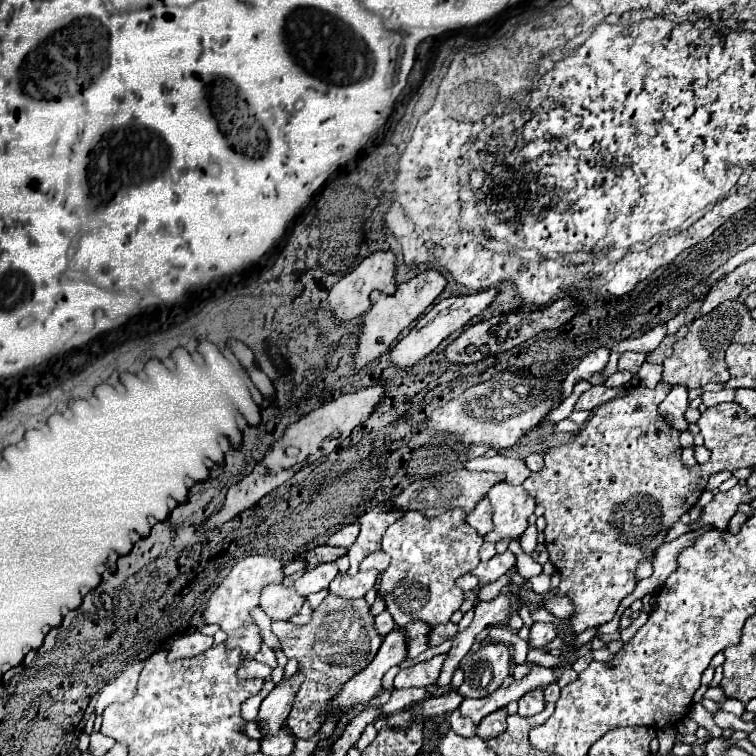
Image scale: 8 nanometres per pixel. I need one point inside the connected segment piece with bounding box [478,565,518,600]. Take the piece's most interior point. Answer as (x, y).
(488, 592)

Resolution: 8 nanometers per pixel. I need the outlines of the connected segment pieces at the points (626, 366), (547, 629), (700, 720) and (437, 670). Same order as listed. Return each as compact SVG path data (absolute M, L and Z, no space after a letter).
M623 352L621 358L619 358L619 370L629 370L631 374L637 374L643 362L645 362L645 354Z
M535 622L531 626L531 636L529 636L529 646L543 648L547 642L551 642L557 636L557 630L549 622Z
M696 703L689 713L689 717L699 726L707 728L711 734L711 739L722 736L723 730L715 724L713 715L708 712L702 703Z
M445 654L433 656L431 660L425 662L417 662L409 668L403 668L397 676L395 676L395 688L411 688L411 686L431 686L437 682L439 674L441 674L441 666L443 666Z

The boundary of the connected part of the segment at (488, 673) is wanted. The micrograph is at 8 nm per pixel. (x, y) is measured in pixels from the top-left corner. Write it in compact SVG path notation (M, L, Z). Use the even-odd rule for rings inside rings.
M485 642L463 666L465 682L457 688L463 698L485 698L495 692L511 672L511 652L505 644Z

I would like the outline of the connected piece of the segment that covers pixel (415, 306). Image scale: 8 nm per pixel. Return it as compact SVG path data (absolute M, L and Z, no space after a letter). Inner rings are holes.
M427 270L417 274L415 278L411 278L409 282L399 284L395 294L383 294L383 292L371 292L371 308L361 316L361 324L359 324L359 338L357 338L357 352L353 356L351 366L353 368L365 368L369 362L377 360L381 354L385 354L389 350L389 346L397 340L397 336L401 334L403 328L407 328L419 314L423 314L427 310L427 306L443 292L447 280L435 272L435 270Z

